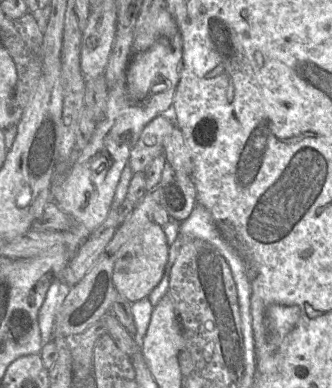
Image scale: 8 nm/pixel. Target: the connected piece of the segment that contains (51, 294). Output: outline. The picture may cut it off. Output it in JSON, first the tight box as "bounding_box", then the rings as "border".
{"bounding_box":[38,279,71,344],"border":[[[55,279],[46,292],[38,313],[38,323],[43,344],[52,342],[56,315],[70,288],[71,286],[63,279]]]}

